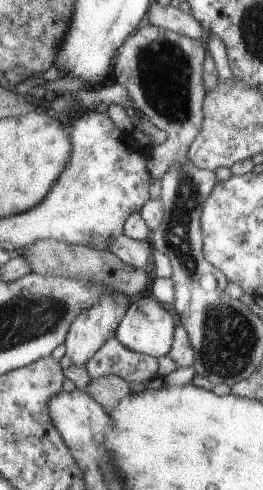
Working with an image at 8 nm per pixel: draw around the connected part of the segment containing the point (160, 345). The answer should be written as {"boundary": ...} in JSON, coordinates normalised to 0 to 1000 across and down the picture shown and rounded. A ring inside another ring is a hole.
{"boundary":[[[574,600],[567,606],[540,606],[498,622],[449,673],[449,688],[471,704],[525,720],[582,724],[597,731],[620,731],[620,727],[646,722],[677,676],[673,653],[612,618]]]}

